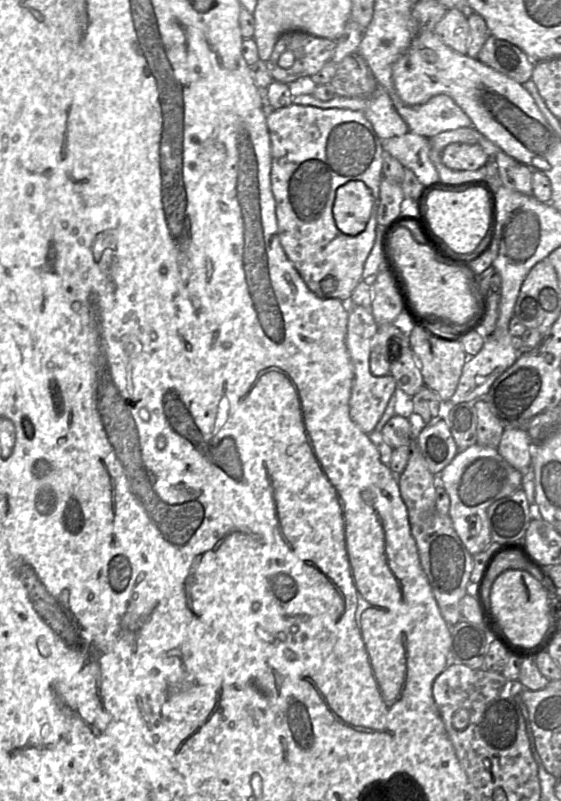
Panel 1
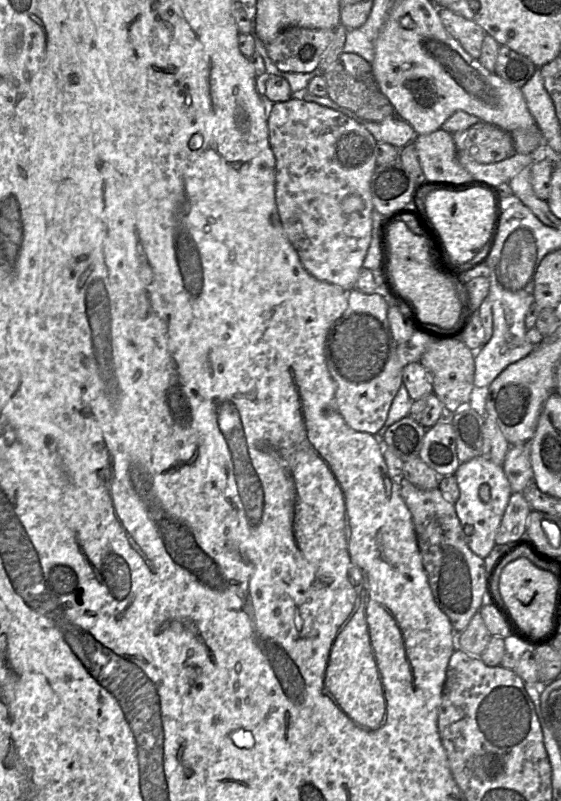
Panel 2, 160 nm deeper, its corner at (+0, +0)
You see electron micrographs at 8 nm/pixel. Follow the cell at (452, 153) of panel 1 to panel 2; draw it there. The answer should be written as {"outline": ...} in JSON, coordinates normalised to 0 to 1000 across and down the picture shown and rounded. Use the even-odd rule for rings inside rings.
{"outline":[[[854,152],[807,169],[815,190],[831,186],[832,194],[857,205],[889,202],[920,191],[911,167],[879,155]]]}

